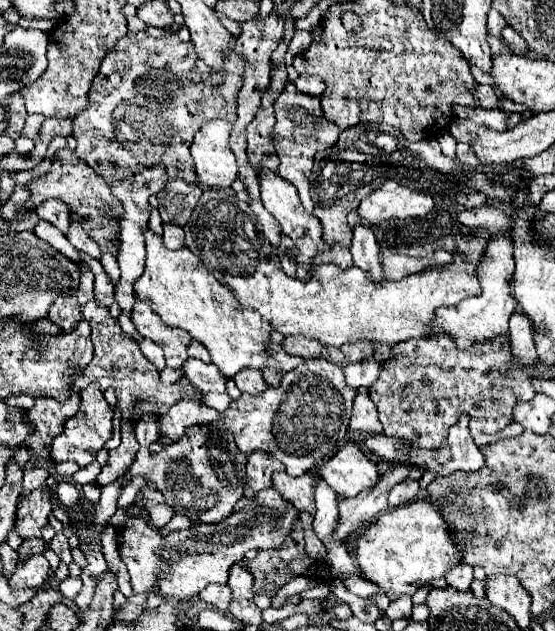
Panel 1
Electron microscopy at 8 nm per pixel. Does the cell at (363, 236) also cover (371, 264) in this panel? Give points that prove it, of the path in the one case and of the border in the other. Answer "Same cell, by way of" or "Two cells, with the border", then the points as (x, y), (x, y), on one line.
Same cell, by way of (369, 250)

